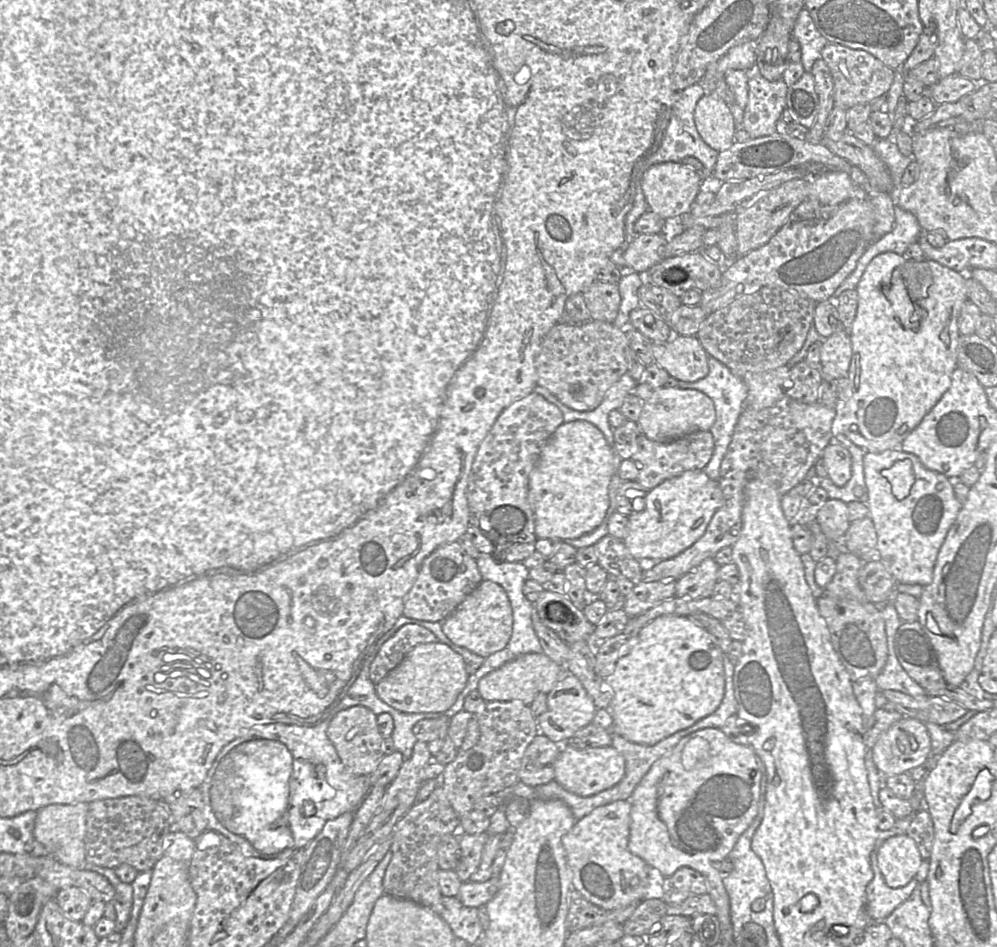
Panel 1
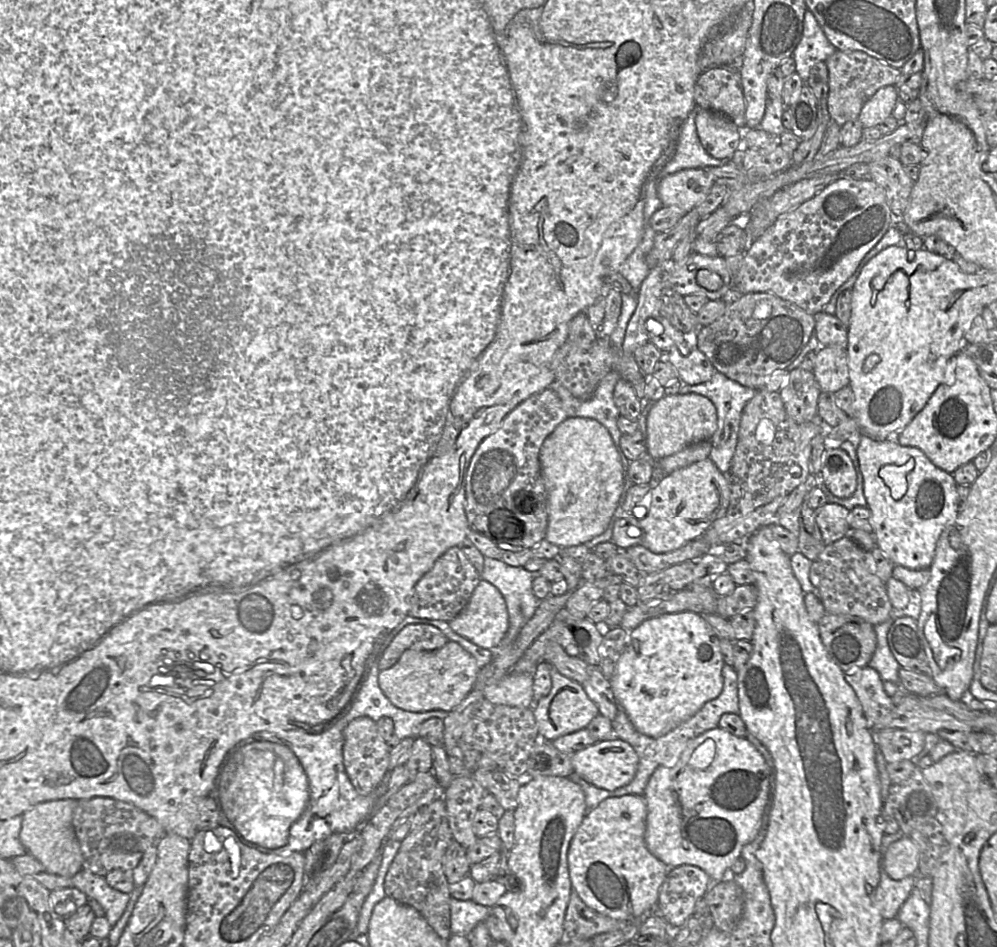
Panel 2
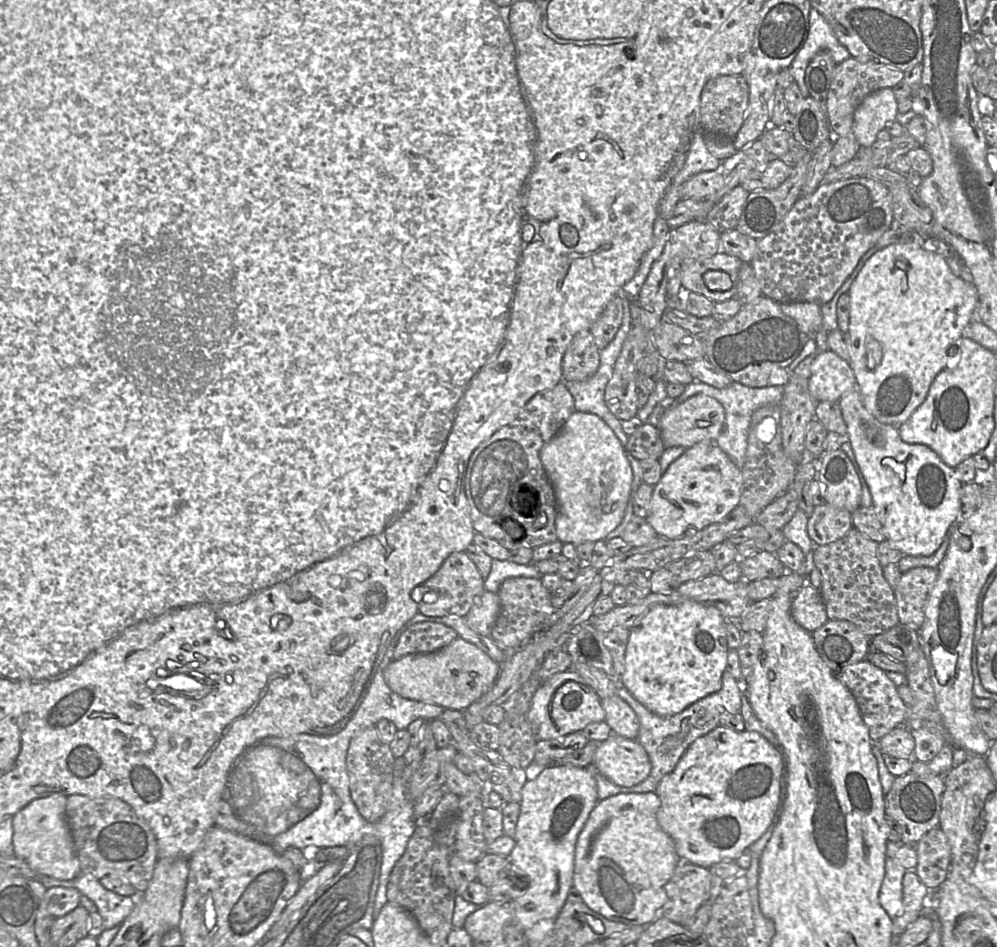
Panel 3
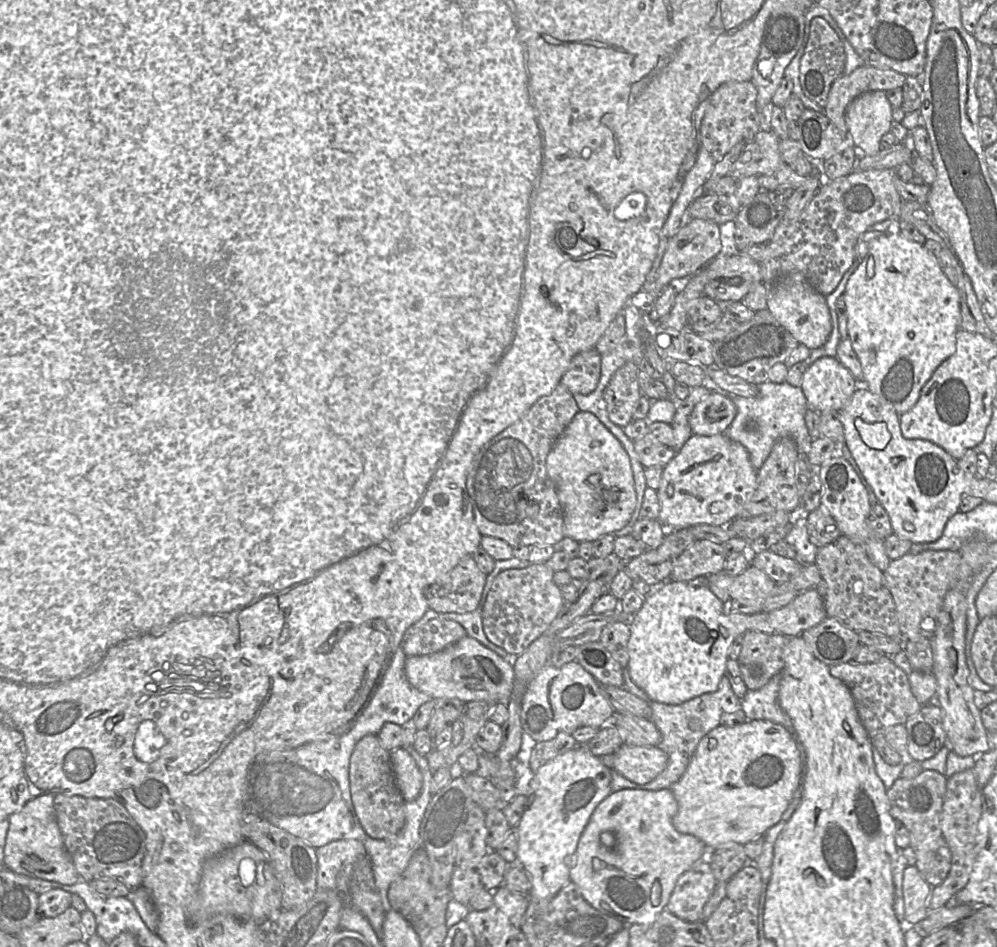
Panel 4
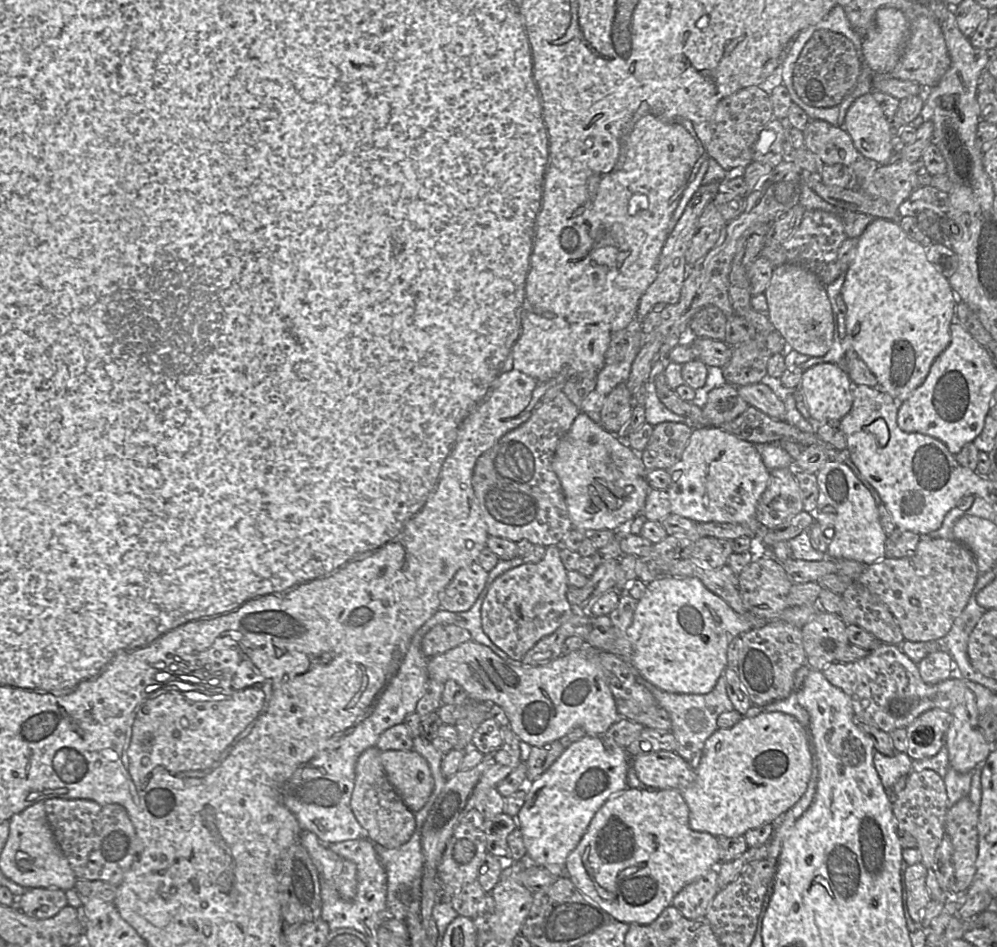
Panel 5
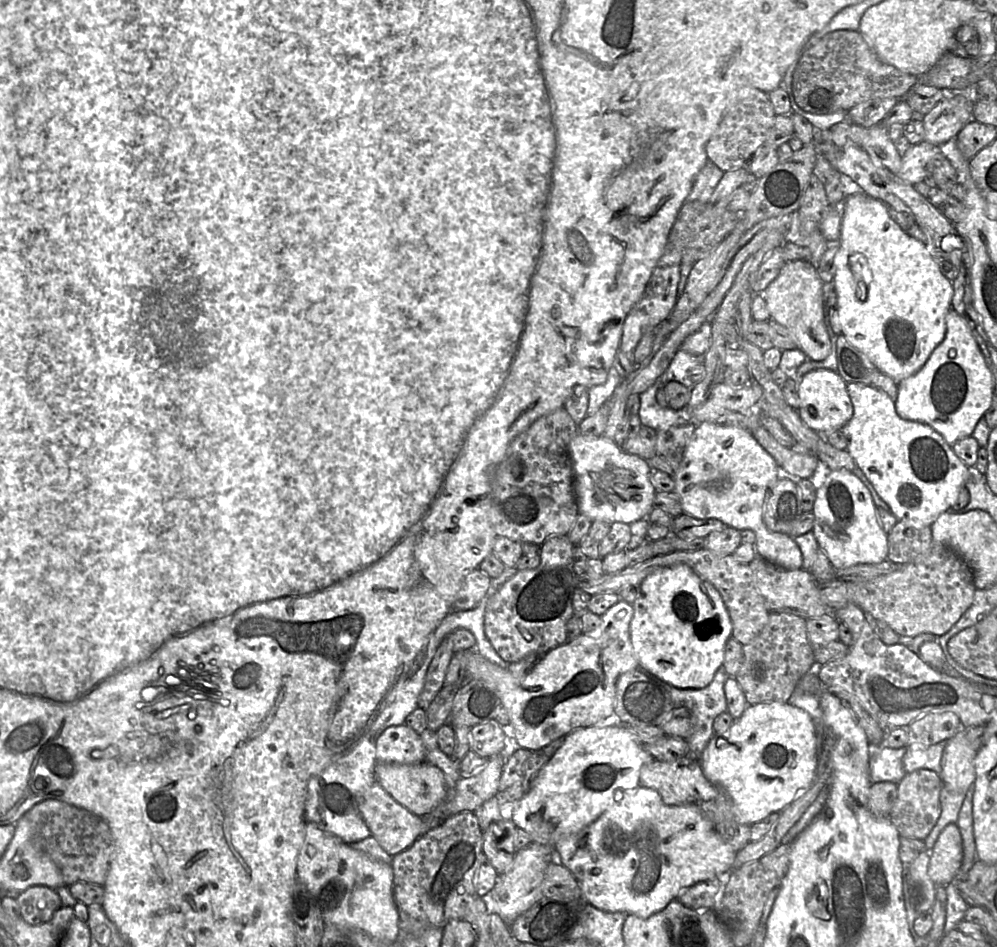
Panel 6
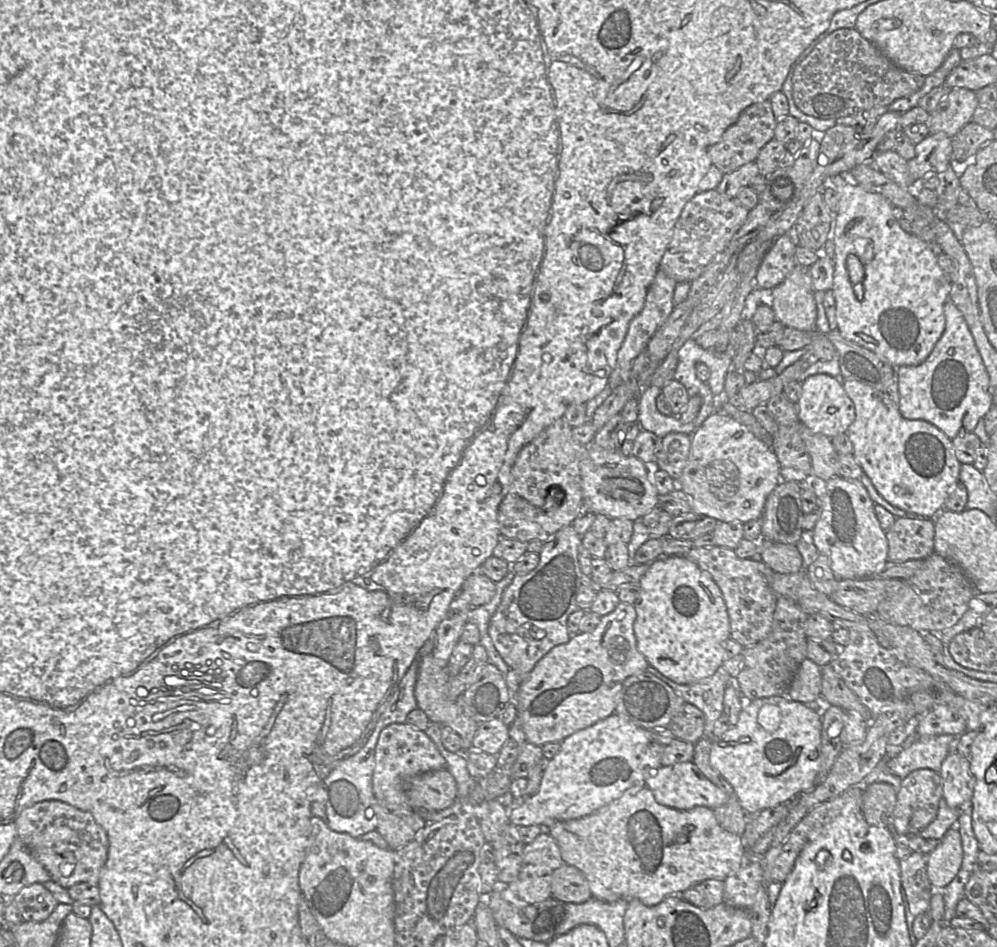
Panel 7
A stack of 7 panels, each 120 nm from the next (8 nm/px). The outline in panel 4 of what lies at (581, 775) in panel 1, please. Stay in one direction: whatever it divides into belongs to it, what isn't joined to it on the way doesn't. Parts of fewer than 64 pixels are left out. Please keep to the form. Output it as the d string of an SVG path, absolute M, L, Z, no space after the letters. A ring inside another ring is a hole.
M623 744L614 752L613 767L636 784L653 781L666 768L668 755L657 746Z

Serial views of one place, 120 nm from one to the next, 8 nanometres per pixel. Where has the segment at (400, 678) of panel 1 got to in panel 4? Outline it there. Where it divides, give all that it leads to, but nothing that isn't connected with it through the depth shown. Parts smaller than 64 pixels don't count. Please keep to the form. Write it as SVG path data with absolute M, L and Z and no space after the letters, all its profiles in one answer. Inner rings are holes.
M468 635L439 652L407 656L404 671L409 683L432 699L457 698L464 703L486 701L507 704L515 678L510 662Z

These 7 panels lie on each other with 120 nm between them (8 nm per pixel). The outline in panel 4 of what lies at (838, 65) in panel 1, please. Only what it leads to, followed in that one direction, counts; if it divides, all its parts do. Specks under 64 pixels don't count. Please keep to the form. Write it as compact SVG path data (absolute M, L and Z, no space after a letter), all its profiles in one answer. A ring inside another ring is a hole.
M870 65L856 68L851 74L843 74L831 85L825 106L827 118L844 134L848 134L845 112L849 104L859 95L869 91L890 91L904 85L906 76L889 69Z

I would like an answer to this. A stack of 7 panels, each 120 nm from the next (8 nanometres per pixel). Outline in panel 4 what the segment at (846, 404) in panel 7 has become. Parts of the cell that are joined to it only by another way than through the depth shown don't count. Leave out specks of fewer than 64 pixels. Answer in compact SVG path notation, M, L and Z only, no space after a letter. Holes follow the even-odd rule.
M824 356L807 368L800 387L810 408L818 413L836 413L852 397L856 379L837 357Z

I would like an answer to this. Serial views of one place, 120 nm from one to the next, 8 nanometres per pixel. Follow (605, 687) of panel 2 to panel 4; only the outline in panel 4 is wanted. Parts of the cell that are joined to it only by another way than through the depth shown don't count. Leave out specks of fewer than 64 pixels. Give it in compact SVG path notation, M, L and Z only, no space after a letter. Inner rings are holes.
M614 713L612 724L628 746L658 746L661 742L662 735L650 719Z

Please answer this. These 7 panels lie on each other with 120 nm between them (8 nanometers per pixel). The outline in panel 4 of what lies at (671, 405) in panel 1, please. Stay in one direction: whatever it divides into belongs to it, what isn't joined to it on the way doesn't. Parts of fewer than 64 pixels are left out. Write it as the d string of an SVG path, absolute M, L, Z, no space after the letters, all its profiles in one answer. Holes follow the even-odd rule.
M711 392L698 402L689 417L692 434L712 436L724 434L737 413L733 401L726 395Z

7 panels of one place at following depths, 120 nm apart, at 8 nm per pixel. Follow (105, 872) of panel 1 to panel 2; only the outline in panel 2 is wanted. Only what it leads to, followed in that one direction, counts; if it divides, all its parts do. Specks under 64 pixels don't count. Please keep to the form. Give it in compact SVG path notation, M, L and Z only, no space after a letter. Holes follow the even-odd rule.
M81 869L72 877L72 887L77 888L88 899L96 900L105 911L105 918L114 926L123 915L130 895L110 887L103 876Z

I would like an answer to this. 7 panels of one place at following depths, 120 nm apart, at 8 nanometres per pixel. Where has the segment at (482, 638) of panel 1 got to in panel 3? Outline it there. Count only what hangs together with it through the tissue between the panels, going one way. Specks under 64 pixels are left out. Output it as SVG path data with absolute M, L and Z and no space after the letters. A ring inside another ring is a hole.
M485 589L464 618L473 631L484 636L490 636L499 612L500 600L498 594Z

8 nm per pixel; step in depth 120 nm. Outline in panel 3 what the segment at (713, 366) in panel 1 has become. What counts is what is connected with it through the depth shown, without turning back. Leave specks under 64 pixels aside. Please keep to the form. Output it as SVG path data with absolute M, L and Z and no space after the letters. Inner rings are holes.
M693 381L685 386L684 392L678 398L674 399L674 404L680 404L696 394L704 394L719 401L725 409L726 420L724 429L718 436L716 444L729 456L732 462L741 469L745 463L752 414L763 406L779 406L783 392L784 386L753 388L732 382L729 386L719 389L702 382Z

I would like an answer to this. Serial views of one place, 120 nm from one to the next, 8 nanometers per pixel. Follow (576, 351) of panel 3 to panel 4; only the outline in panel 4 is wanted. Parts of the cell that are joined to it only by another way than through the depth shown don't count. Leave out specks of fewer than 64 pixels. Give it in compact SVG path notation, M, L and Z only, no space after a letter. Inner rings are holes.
M596 349L576 354L560 381L572 394L590 394L598 385L601 355Z

